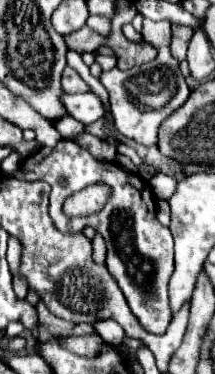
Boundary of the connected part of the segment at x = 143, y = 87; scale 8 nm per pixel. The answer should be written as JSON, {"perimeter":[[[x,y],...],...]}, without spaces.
{"perimeter":[[[144,20],[144,28],[142,28],[142,36],[150,36],[154,42],[154,48],[158,50],[158,56],[144,64],[144,66],[136,66],[132,70],[120,70],[120,68],[112,68],[108,72],[102,72],[100,82],[104,84],[104,88],[110,92],[110,106],[112,106],[112,114],[114,114],[114,124],[118,128],[118,132],[124,138],[130,138],[142,146],[154,146],[158,142],[158,128],[160,124],[188,98],[190,90],[184,82],[184,76],[178,70],[178,60],[170,54],[170,26],[172,22],[168,20],[160,20],[160,22],[150,22]]]}

